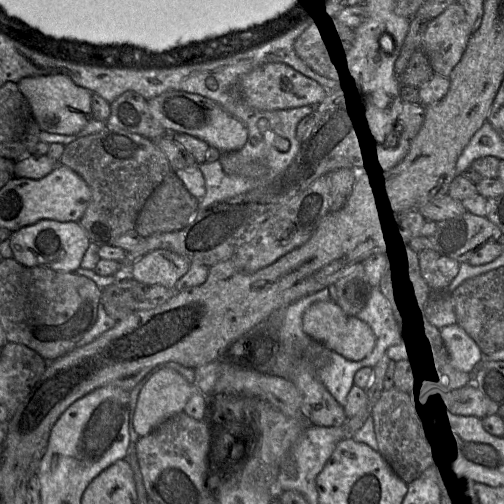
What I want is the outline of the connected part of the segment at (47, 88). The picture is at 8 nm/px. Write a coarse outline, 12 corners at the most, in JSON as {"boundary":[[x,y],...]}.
{"boundary":[[68,76],[17,86],[42,131],[75,135],[95,119],[94,93]]}

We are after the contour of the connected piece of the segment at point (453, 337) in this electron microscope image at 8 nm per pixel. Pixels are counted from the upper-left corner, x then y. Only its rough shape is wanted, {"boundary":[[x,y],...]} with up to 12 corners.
{"boundary":[[457,323],[444,327],[452,365],[473,374],[484,358]]}

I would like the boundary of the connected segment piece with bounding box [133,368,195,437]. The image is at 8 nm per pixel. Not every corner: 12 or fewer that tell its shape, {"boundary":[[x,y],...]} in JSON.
{"boundary":[[171,368],[151,374],[134,412],[147,436],[183,412],[194,386]]}

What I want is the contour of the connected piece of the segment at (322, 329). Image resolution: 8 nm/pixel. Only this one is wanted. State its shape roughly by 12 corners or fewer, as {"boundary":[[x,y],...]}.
{"boundary":[[332,301],[301,315],[311,340],[350,362],[373,349],[369,326]]}

